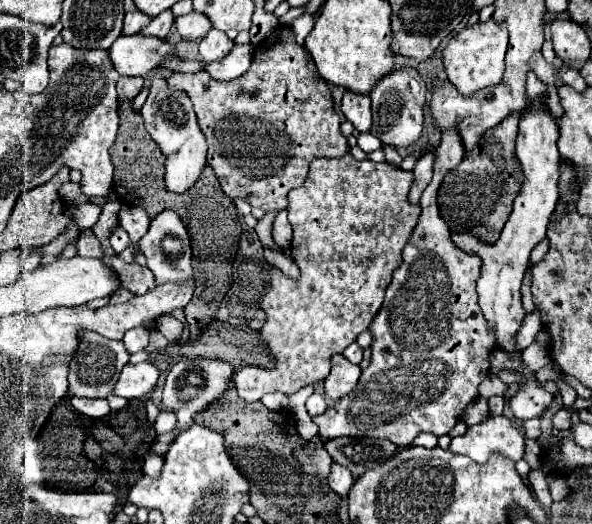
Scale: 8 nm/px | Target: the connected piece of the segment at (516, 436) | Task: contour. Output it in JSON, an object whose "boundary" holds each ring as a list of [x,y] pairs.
{"boundary":[[[504,415],[490,417],[484,421],[484,451],[472,451],[472,461],[484,463],[490,453],[498,451],[512,461],[520,461],[524,455],[524,429],[522,421],[516,419],[520,427],[514,427]]]}

